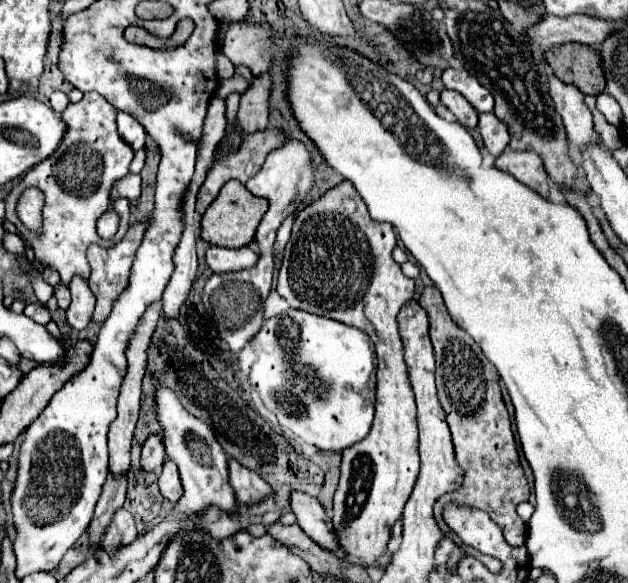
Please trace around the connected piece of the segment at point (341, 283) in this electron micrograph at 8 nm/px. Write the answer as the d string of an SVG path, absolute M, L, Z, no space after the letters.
M345 181L323 197L307 205L301 213L297 213L291 239L285 247L285 259L279 271L277 293L293 307L313 315L329 317L335 321L353 325L365 331L375 343L377 351L377 403L375 403L375 419L369 435L343 451L341 463L341 481L333 501L333 525L339 537L339 545L355 563L363 563L371 567L379 561L381 553L387 549L391 527L401 517L403 507L413 491L419 473L419 453L417 453L417 411L413 387L409 385L409 373L403 359L403 343L399 337L397 313L399 309L413 297L415 281L405 277L401 265L393 261L391 253L397 245L397 237L393 225L377 223L369 217L367 205L351 185Z

